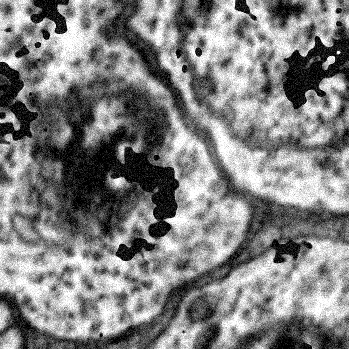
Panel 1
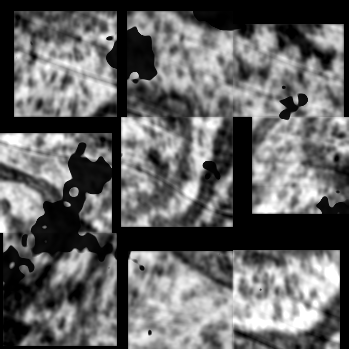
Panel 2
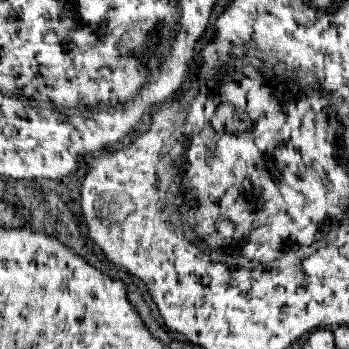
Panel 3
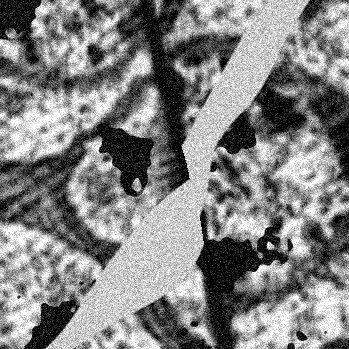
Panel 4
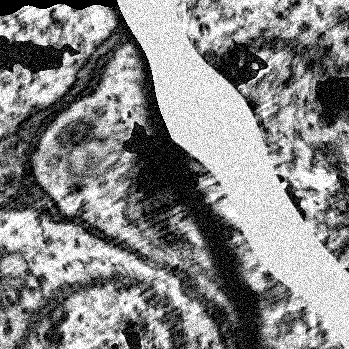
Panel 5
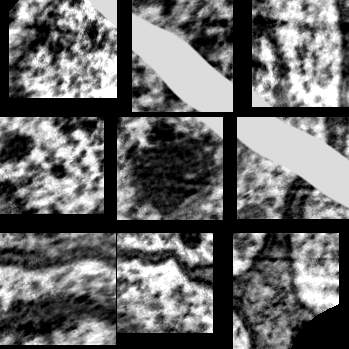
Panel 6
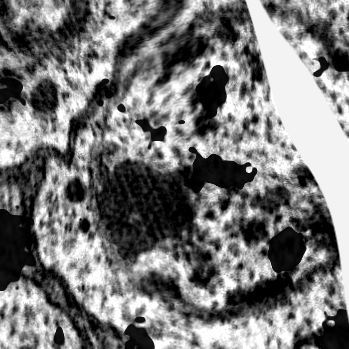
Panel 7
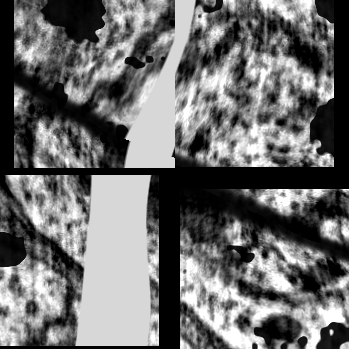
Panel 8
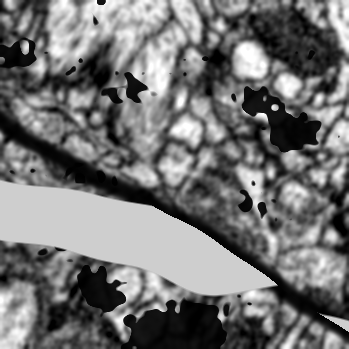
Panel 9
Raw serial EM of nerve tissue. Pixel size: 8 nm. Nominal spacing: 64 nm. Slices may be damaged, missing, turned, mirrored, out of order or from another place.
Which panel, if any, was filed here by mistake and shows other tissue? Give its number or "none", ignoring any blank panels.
9

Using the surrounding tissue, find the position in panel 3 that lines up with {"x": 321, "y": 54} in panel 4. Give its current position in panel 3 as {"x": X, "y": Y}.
{"x": 337, "y": 42}

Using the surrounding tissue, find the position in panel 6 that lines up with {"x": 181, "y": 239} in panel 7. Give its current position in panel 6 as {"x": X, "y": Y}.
{"x": 185, "y": 130}

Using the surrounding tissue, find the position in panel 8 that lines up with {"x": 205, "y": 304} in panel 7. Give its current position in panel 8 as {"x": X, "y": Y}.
{"x": 259, "y": 271}

